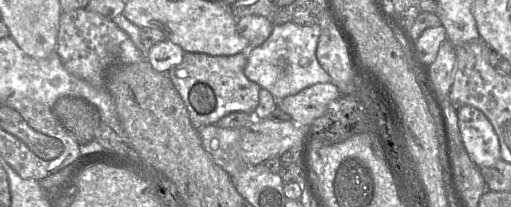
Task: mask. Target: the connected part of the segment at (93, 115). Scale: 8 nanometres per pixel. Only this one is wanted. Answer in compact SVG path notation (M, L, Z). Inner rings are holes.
M65 95L56 100L52 110L61 125L80 145L95 140L96 131L102 123L95 106L82 98Z

